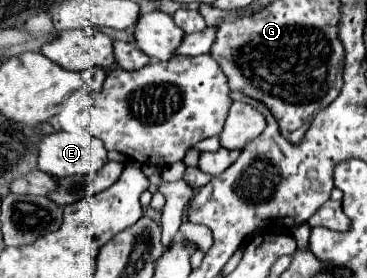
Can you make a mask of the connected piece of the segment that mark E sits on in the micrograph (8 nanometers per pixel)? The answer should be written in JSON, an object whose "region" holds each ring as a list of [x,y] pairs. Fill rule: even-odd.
{"region":[[[78,90],[70,95],[69,99],[65,99],[64,106],[65,110],[59,114],[61,114],[61,120],[65,120],[67,129],[43,137],[39,145],[39,169],[53,177],[93,175],[107,163],[107,149],[87,129],[89,110],[86,110],[86,101],[82,101],[82,91]]]}

